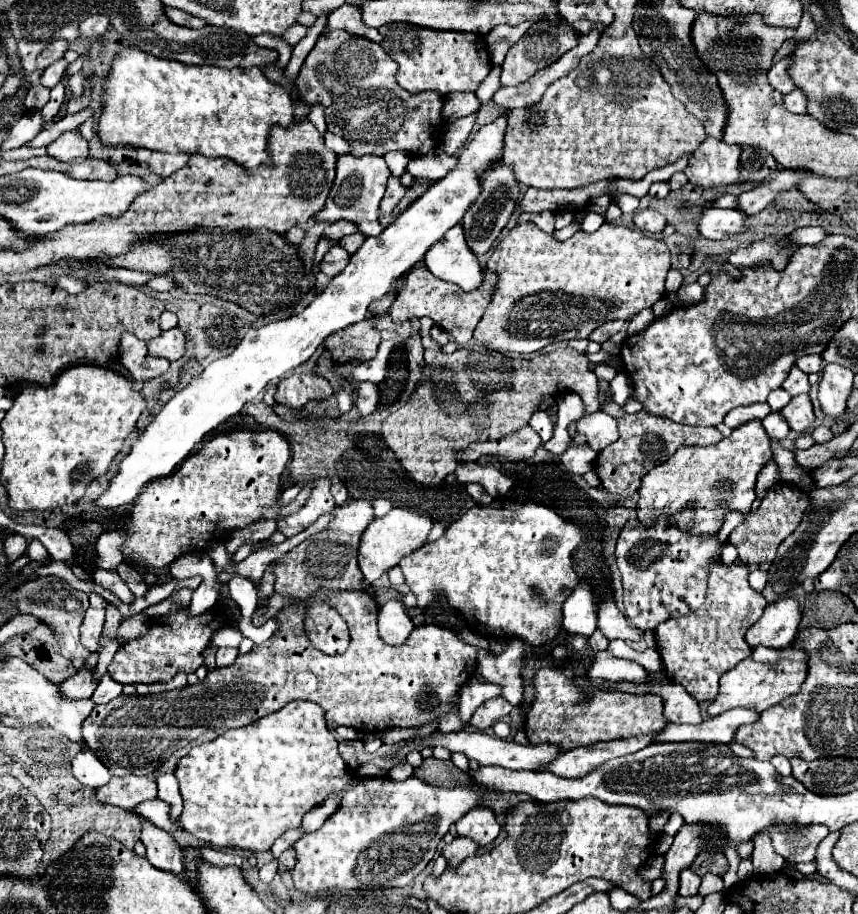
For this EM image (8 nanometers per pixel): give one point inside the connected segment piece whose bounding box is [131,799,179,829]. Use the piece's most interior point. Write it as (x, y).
(156, 811)

